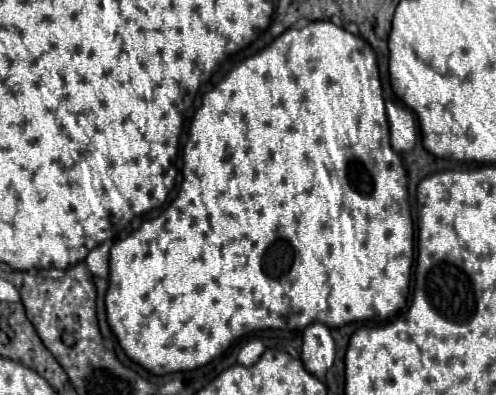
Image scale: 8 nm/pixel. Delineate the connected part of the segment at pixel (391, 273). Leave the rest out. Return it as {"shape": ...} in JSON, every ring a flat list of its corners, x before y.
{"shape":[[316,20,308,22,304,28,286,30,258,54,236,62,214,90,202,98,202,106,190,122,182,158,184,180,178,196,158,218,142,222,136,232,114,242,110,248,110,278,106,292,108,324,124,352,152,374,164,376,200,368,228,350,232,342,254,330,302,330,314,322,322,322,328,328,350,322,380,324,406,306,414,256,414,224,408,204,406,170,400,154,390,146,376,54,362,36,354,36,330,20]]}

